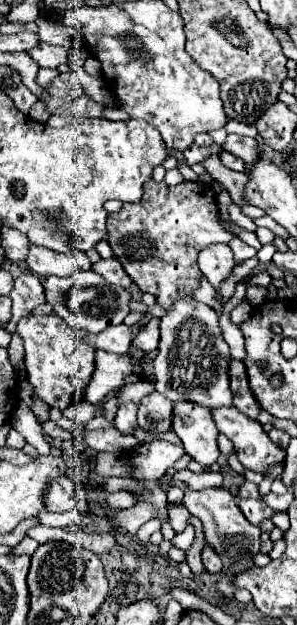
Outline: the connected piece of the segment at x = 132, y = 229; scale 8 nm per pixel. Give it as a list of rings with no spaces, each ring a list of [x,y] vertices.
[[[149,179],[145,193],[137,203],[123,203],[123,207],[107,217],[107,241],[119,257],[123,269],[133,283],[169,309],[181,293],[193,295],[201,271],[197,267],[197,253],[211,243],[229,243],[233,239],[217,219],[217,199],[207,183],[183,181],[175,187]]]

